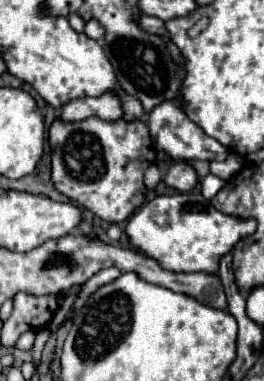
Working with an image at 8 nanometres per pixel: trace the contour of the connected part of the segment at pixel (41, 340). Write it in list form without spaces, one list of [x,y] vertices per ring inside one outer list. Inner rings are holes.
[[[45,328],[45,330],[37,330],[37,340],[35,340],[35,346],[33,346],[33,362],[35,364],[39,364],[39,358],[41,358],[41,350],[43,350],[43,344],[47,342],[47,338],[49,338],[49,330]]]

